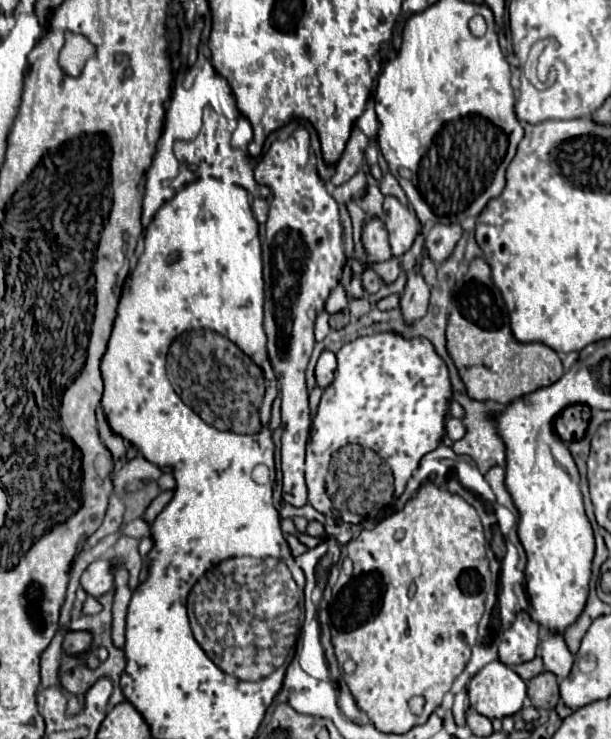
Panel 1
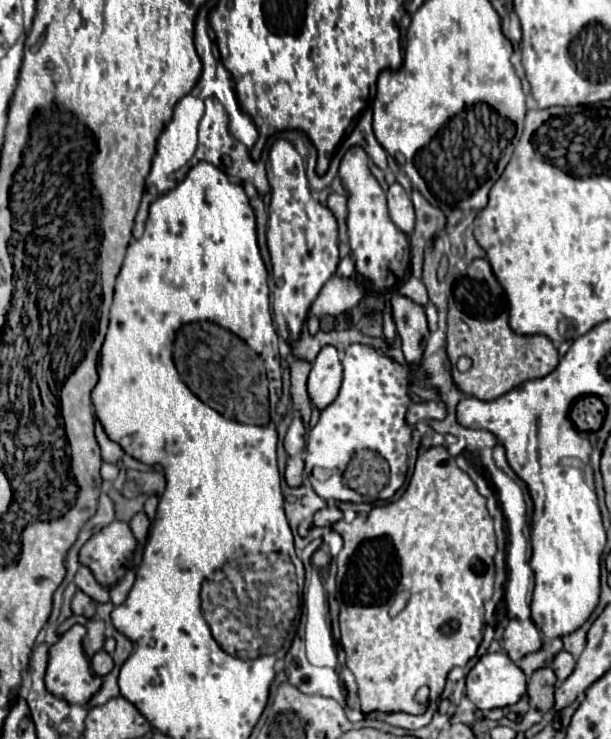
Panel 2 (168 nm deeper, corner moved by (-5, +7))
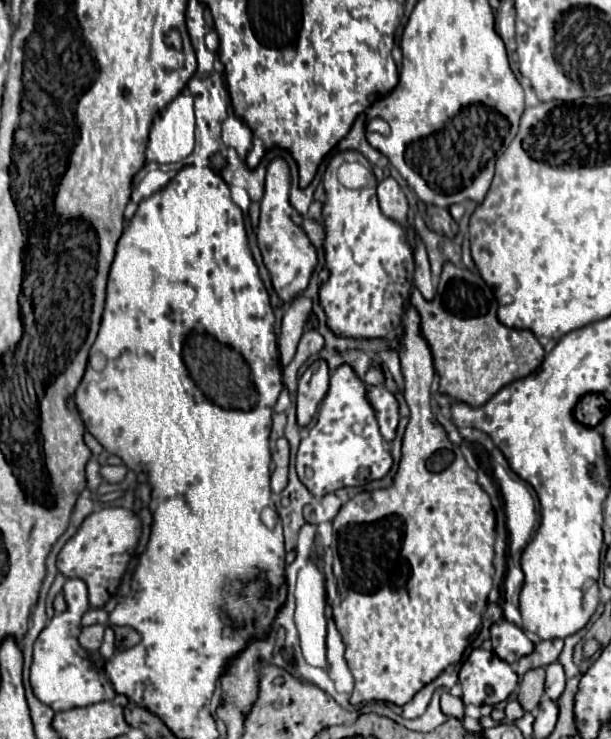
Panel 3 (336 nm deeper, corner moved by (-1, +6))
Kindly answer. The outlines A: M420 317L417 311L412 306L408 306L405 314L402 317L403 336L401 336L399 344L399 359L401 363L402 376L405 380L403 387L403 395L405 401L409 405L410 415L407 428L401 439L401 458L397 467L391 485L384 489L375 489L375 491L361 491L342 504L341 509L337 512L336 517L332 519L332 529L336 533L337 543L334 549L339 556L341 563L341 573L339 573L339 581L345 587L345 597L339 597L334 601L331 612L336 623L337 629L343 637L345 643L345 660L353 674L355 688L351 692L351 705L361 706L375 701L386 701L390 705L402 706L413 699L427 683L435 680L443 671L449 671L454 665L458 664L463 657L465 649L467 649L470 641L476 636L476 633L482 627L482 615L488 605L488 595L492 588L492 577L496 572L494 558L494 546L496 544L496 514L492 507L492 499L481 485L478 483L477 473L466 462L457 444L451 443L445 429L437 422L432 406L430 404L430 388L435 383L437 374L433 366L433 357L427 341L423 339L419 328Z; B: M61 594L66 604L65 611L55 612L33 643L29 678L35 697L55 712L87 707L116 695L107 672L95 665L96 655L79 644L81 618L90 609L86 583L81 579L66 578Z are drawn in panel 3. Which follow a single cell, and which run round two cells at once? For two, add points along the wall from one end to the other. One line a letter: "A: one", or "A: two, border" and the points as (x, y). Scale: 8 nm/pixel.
A: one
B: one

